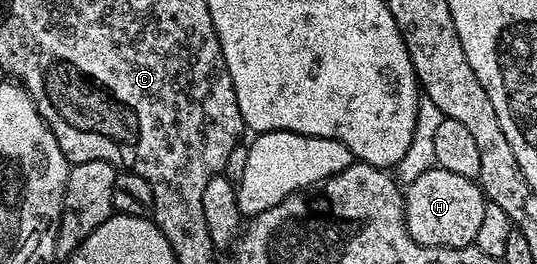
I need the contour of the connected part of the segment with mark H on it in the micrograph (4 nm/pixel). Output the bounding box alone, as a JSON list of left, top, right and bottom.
[403,168,486,248]

